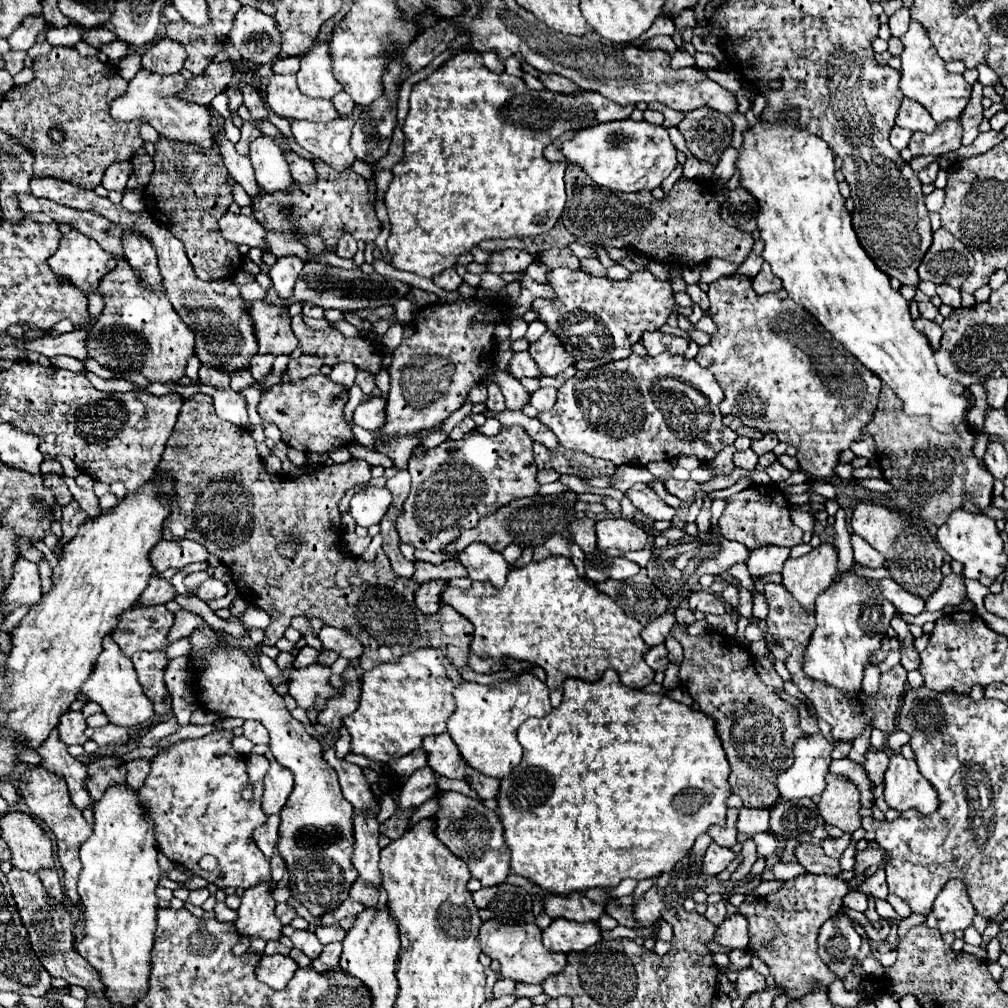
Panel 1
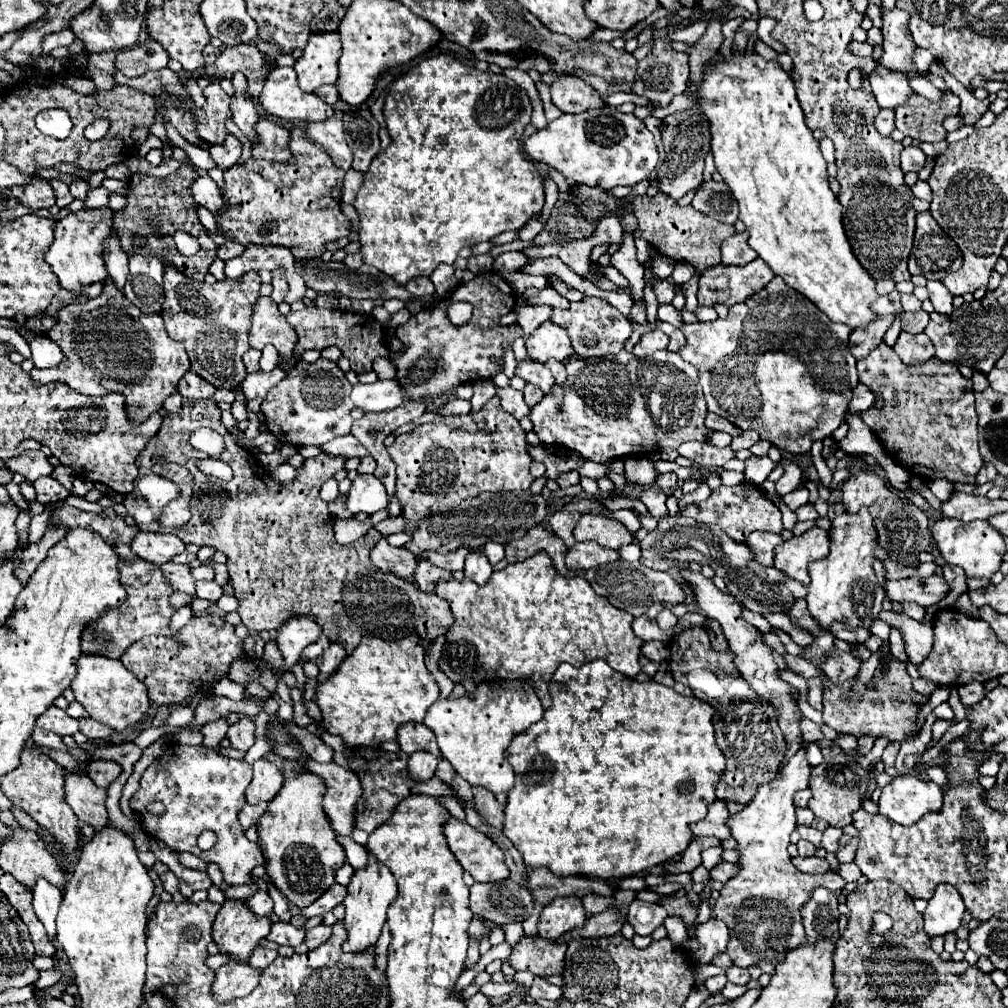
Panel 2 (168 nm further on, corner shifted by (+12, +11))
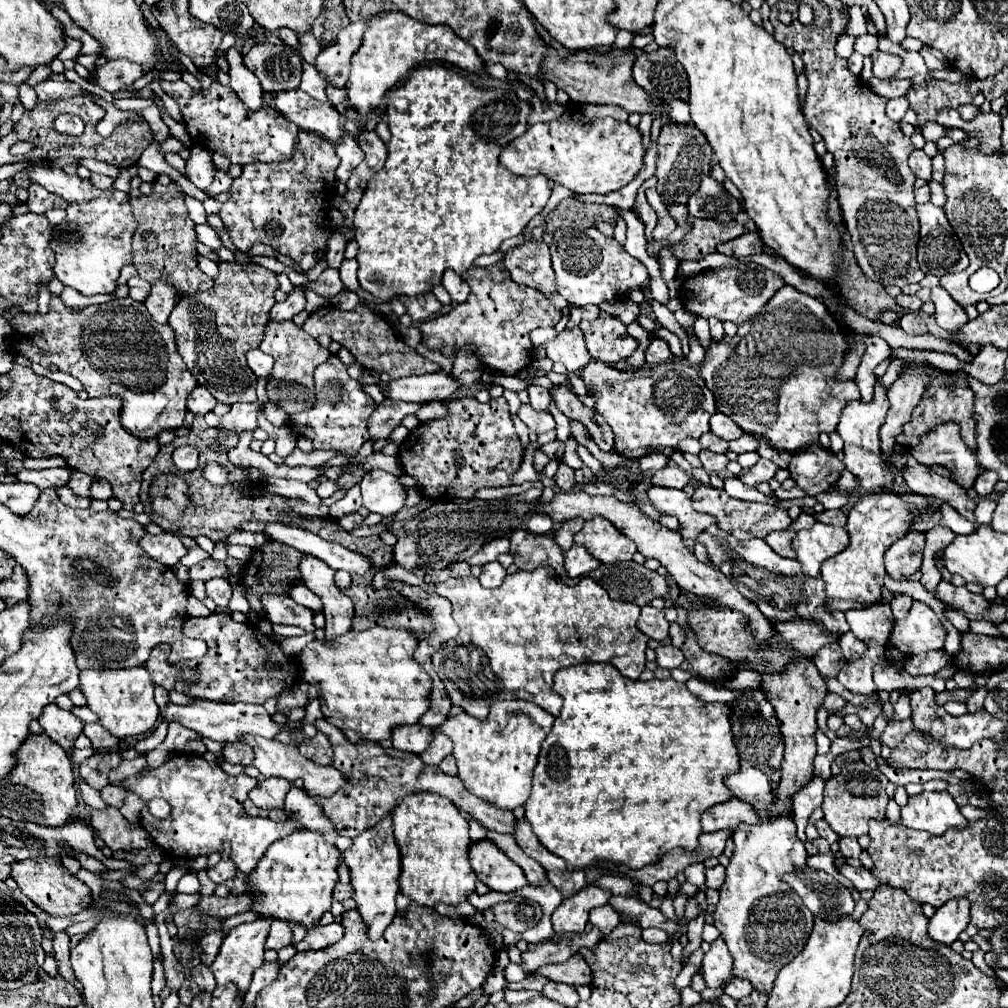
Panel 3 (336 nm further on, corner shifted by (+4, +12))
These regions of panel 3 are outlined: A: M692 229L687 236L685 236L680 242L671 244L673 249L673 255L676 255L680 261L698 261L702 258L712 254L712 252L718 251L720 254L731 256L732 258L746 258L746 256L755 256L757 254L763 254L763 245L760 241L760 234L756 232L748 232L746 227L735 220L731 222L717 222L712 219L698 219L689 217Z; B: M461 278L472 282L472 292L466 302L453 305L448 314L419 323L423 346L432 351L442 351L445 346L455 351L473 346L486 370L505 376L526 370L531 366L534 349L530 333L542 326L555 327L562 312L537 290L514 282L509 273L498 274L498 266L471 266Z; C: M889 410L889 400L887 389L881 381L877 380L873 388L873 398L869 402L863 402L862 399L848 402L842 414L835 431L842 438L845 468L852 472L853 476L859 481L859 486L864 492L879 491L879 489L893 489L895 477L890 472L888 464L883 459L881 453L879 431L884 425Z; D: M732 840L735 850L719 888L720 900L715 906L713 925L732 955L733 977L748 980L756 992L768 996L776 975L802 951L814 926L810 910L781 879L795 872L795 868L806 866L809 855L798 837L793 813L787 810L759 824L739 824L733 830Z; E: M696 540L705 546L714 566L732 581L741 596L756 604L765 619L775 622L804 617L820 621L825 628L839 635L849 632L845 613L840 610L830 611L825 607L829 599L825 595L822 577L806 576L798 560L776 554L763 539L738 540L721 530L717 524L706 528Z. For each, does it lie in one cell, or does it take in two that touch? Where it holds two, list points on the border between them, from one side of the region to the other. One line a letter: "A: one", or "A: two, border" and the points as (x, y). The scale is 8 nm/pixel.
A: two, border (746, 230), (741, 235), (722, 242), (716, 248), (717, 250)
B: one
C: one
D: one
E: one

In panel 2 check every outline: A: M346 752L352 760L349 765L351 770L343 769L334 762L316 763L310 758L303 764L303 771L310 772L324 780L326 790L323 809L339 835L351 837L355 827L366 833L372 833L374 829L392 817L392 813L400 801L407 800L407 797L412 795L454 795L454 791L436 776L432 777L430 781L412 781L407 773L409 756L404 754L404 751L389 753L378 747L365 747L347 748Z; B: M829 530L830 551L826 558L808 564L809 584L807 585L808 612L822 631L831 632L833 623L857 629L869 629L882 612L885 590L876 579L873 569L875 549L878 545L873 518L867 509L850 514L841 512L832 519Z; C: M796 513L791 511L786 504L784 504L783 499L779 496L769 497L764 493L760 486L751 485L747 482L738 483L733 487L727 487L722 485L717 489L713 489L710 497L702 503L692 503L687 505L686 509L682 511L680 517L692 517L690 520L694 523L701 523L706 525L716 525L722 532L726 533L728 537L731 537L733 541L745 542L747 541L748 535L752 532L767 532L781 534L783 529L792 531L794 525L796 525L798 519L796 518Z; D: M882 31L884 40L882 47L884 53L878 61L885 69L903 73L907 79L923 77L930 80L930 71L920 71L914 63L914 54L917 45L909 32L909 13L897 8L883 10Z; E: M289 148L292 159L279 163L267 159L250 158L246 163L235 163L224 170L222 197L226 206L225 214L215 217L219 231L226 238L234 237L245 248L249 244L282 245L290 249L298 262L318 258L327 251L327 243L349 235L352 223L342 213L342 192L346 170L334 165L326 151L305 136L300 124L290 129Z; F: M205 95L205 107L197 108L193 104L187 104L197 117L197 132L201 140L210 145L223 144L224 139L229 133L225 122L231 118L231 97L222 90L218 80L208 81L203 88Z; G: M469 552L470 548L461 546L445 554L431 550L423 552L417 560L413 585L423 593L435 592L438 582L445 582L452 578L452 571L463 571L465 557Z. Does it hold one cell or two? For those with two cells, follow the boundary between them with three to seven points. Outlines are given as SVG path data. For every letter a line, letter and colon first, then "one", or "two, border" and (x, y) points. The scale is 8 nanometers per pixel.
A: two, border (351, 771), (359, 779), (362, 789), (361, 796), (355, 803), (356, 826)
B: one
C: two, border (769, 497), (780, 511), (781, 523), (784, 528)
D: one
E: one
F: one
G: two, border (418, 559), (428, 560), (451, 572)

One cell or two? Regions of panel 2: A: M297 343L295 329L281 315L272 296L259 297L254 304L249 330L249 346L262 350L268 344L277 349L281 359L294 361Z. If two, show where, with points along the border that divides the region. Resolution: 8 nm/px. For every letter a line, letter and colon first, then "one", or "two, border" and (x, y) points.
A: one

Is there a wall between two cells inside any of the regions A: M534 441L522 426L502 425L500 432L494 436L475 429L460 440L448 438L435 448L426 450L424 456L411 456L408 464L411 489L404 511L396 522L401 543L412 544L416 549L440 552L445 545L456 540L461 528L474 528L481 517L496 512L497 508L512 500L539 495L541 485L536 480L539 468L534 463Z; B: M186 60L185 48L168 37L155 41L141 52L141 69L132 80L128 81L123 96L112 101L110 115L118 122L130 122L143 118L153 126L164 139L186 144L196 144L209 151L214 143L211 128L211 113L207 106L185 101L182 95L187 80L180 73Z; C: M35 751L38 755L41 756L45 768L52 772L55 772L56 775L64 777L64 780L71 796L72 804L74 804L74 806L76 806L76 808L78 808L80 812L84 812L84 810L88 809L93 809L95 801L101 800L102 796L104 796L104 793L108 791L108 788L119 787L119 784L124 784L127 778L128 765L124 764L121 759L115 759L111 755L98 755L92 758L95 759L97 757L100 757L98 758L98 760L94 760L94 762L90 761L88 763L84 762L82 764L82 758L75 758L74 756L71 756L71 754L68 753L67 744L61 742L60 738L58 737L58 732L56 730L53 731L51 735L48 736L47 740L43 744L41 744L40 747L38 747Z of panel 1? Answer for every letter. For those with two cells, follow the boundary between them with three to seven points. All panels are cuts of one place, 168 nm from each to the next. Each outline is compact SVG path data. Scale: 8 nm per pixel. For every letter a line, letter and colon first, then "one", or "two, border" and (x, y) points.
A: one
B: two, border (141, 69), (143, 68), (154, 74), (179, 73)
C: two, border (88, 763), (85, 787), (94, 801)

